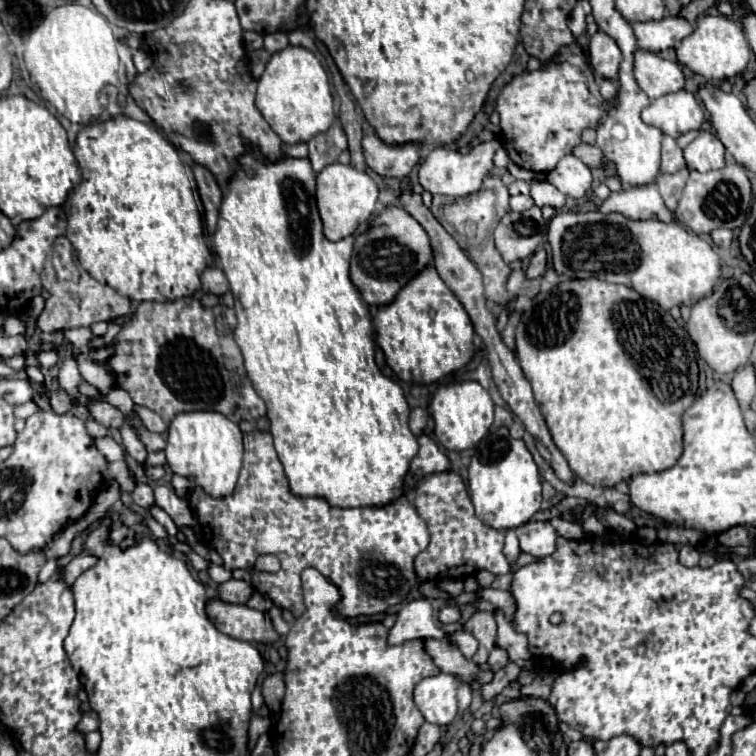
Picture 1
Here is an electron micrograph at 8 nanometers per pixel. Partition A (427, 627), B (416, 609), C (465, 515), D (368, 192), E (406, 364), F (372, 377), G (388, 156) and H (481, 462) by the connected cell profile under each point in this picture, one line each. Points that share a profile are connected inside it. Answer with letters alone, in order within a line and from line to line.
A B
C
D
E
F
G
H

